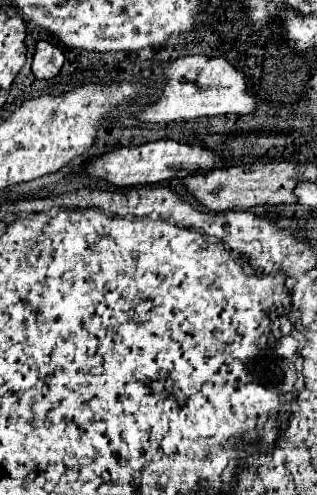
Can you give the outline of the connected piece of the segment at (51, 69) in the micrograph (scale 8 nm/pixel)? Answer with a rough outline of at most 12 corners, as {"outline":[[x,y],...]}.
{"outline":[[41,40],[33,56],[39,80],[55,78],[63,66],[63,52]]}

